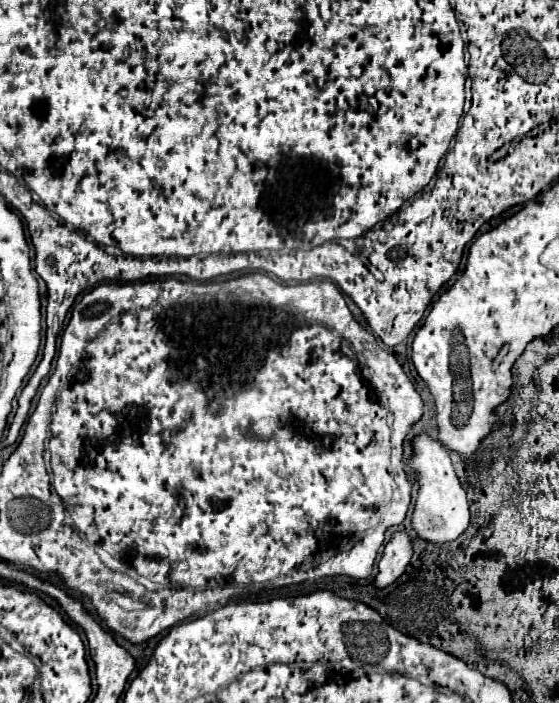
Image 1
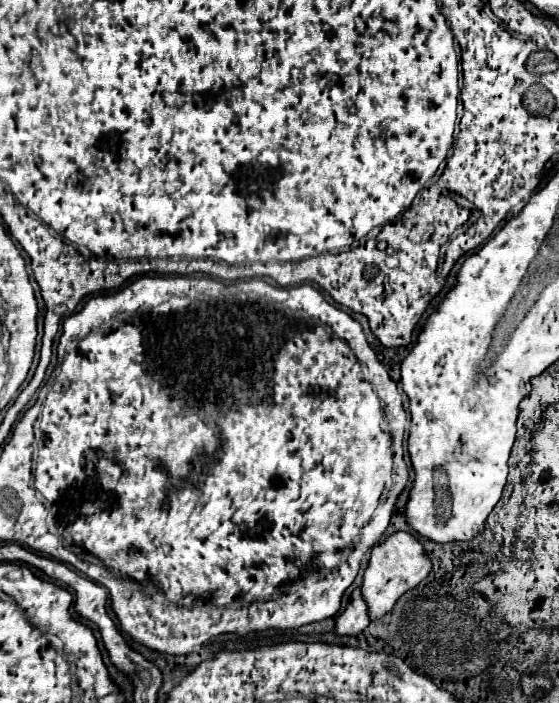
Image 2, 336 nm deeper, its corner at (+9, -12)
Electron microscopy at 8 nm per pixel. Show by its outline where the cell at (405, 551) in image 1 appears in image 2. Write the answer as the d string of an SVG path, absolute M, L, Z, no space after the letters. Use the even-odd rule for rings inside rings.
M354 589L348 607L336 617L338 635L358 635L370 623L370 611L362 597L362 589Z

